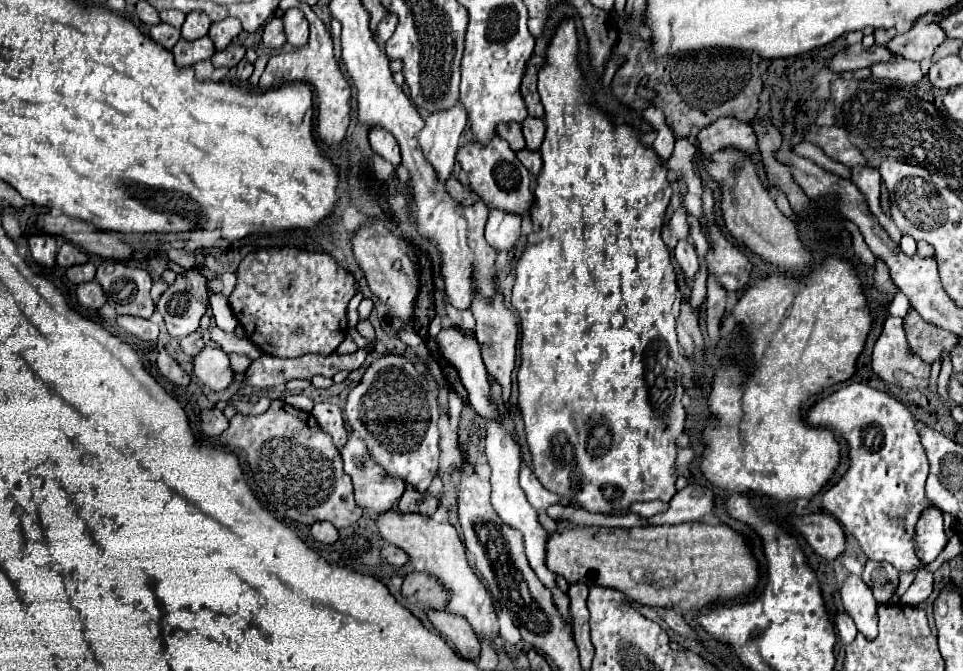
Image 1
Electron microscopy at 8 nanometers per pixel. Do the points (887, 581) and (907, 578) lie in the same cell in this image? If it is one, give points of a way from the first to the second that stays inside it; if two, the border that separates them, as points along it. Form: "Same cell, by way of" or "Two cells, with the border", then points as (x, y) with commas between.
Two cells, with the border (888, 604), (889, 601), (893, 599), (895, 591), (897, 591), (897, 587), (899, 584), (898, 572)

